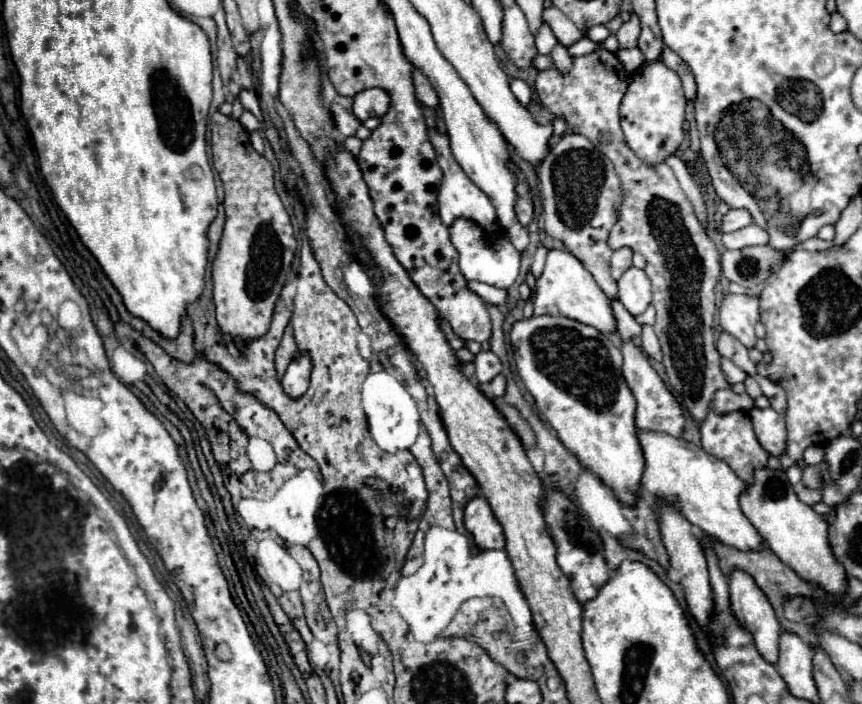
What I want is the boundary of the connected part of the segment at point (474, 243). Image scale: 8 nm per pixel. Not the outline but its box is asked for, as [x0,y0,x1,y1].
[451,219,521,287]

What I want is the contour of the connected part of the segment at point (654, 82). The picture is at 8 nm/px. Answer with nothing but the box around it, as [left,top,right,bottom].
[621,63,687,167]

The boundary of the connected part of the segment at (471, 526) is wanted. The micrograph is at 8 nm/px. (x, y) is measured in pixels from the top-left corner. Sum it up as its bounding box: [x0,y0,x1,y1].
[465,497,503,549]

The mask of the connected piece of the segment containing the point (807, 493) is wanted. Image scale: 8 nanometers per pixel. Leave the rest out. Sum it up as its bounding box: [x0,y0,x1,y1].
[797,487,823,505]

